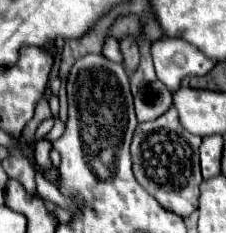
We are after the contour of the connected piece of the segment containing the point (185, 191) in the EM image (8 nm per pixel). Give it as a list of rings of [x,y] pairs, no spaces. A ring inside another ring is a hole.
[[[175,107],[167,109],[159,119],[139,123],[131,143],[131,161],[135,179],[153,195],[161,207],[187,217],[199,205],[199,183],[201,183],[201,169],[199,169],[199,145],[201,139],[191,135],[177,117]]]

